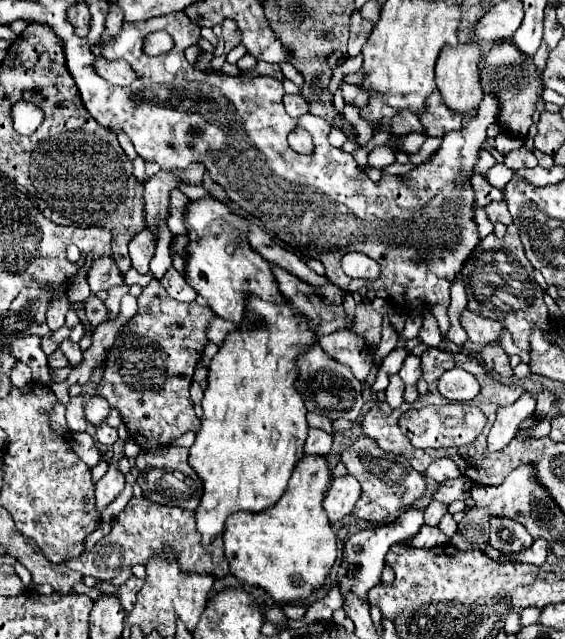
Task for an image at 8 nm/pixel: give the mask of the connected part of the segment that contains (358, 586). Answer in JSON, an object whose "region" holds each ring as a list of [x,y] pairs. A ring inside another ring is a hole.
{"region":[[[407,509],[405,513],[401,513],[393,523],[387,525],[377,525],[377,527],[367,527],[361,529],[357,533],[353,533],[347,541],[345,541],[345,555],[337,567],[337,585],[343,597],[343,603],[347,601],[347,593],[355,593],[355,597],[363,597],[363,601],[367,601],[367,593],[379,585],[379,577],[381,577],[381,569],[383,569],[383,561],[385,555],[389,551],[391,545],[395,545],[397,541],[403,539],[411,539],[419,533],[419,529],[423,527],[423,509]]]}

